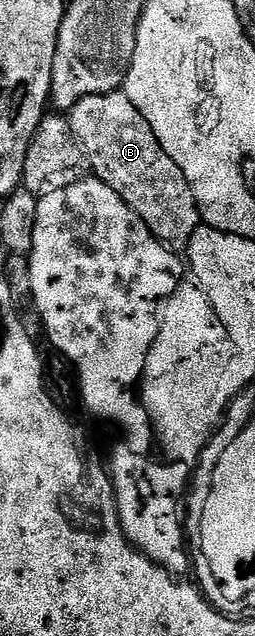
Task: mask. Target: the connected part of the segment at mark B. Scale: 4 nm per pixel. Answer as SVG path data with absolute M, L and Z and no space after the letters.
M115 90L109 95L89 95L71 108L67 118L81 150L87 156L88 166L93 166L92 174L115 189L119 197L123 197L129 208L149 226L150 233L156 239L166 245L174 245L173 243L184 244L193 236L193 231L202 222L202 218L197 210L195 197L187 185L187 177L183 177L183 169L179 169L179 165L175 165L175 161L167 157L151 125L147 125L143 113L139 113L139 109L131 105L124 93Z

